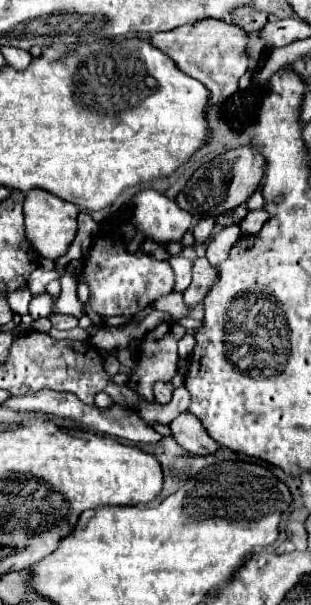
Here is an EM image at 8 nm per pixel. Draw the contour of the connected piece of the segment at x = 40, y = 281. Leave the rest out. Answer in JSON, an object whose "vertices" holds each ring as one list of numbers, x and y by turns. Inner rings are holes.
{"vertices":[[37,267,34,270,34,273,30,275,28,279,28,289,32,295,40,295,46,291,46,285,56,279,56,273,54,271,44,271,40,267]]}

